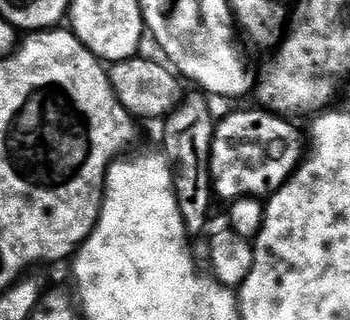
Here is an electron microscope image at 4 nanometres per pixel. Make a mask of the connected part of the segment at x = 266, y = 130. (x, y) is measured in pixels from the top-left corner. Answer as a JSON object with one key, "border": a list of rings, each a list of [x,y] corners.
{"border":[[[260,108],[235,112],[221,120],[216,125],[211,150],[214,195],[230,202],[243,196],[269,196],[279,189],[305,156],[305,138],[292,124]]]}

